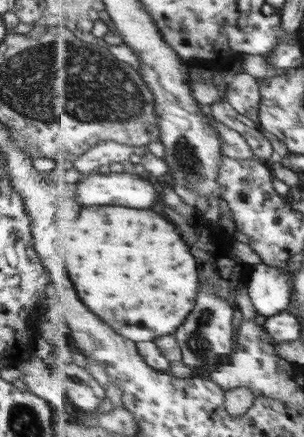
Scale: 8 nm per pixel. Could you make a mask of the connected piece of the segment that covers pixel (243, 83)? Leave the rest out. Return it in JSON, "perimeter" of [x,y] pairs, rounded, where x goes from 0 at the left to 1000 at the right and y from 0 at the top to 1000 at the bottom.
{"perimeter":[[[809,165],[783,169],[783,176],[747,201],[747,229],[780,252],[786,268],[816,268],[855,284],[859,192],[826,169]]]}

